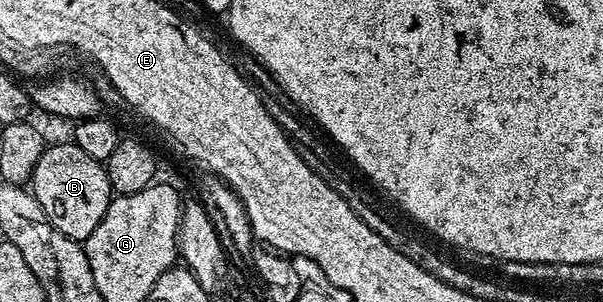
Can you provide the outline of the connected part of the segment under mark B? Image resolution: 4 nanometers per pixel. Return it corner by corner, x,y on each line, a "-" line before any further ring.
72,142
50,143
33,171
31,193
42,207
43,214
59,231
78,242
84,242
99,226
103,214
114,195
109,185
109,174
102,161
91,158
84,150

